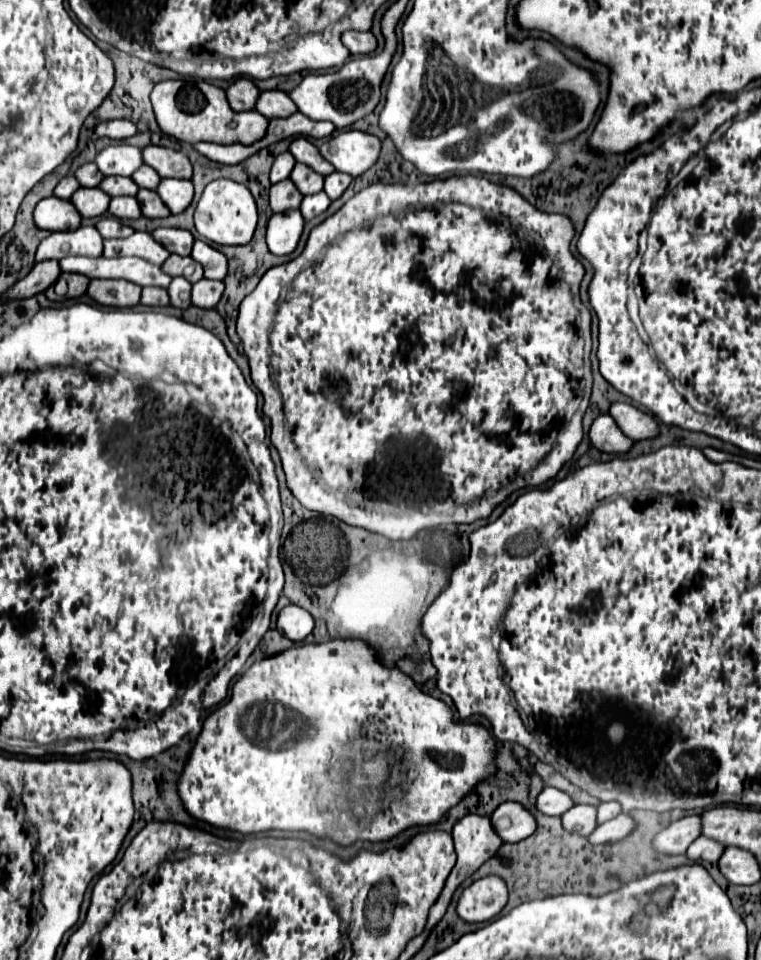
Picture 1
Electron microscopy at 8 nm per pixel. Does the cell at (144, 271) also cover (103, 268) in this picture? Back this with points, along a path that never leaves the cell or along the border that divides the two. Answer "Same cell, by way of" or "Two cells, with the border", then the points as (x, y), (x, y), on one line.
Same cell, by way of (124, 268)

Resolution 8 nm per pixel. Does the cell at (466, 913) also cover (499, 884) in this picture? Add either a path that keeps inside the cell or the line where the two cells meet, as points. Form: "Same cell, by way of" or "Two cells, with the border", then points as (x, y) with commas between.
Same cell, by way of (493, 909)

